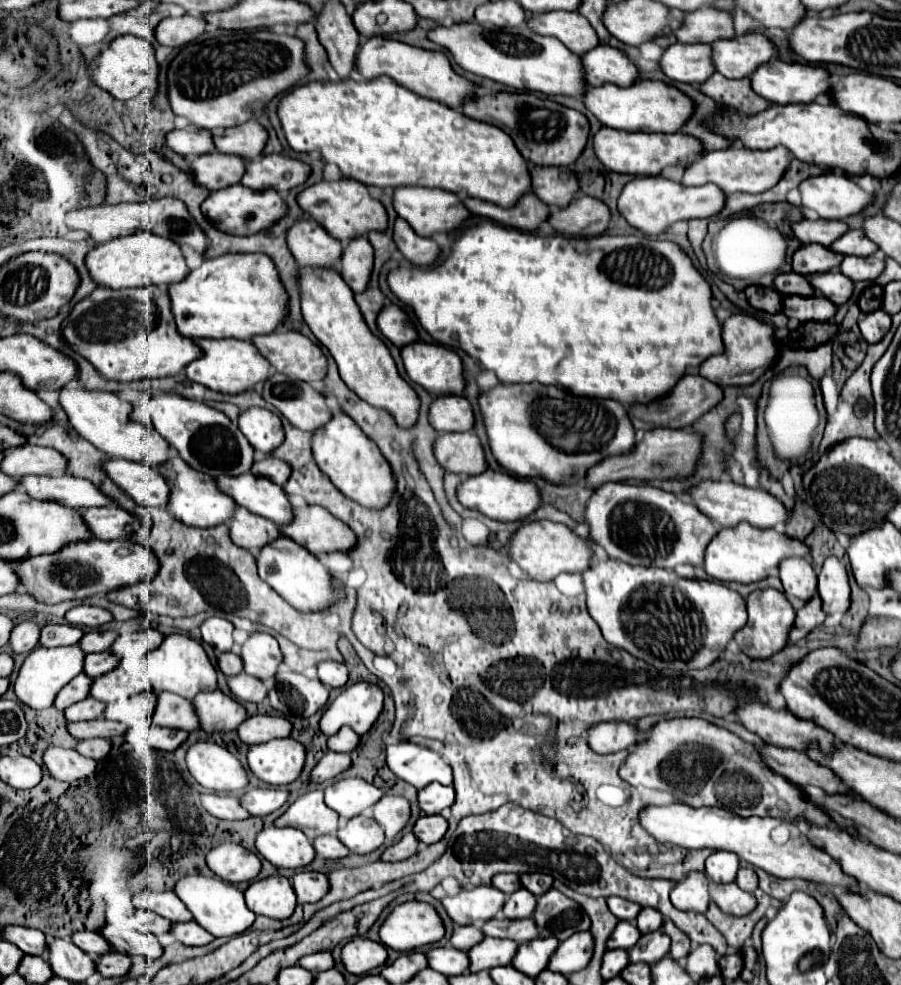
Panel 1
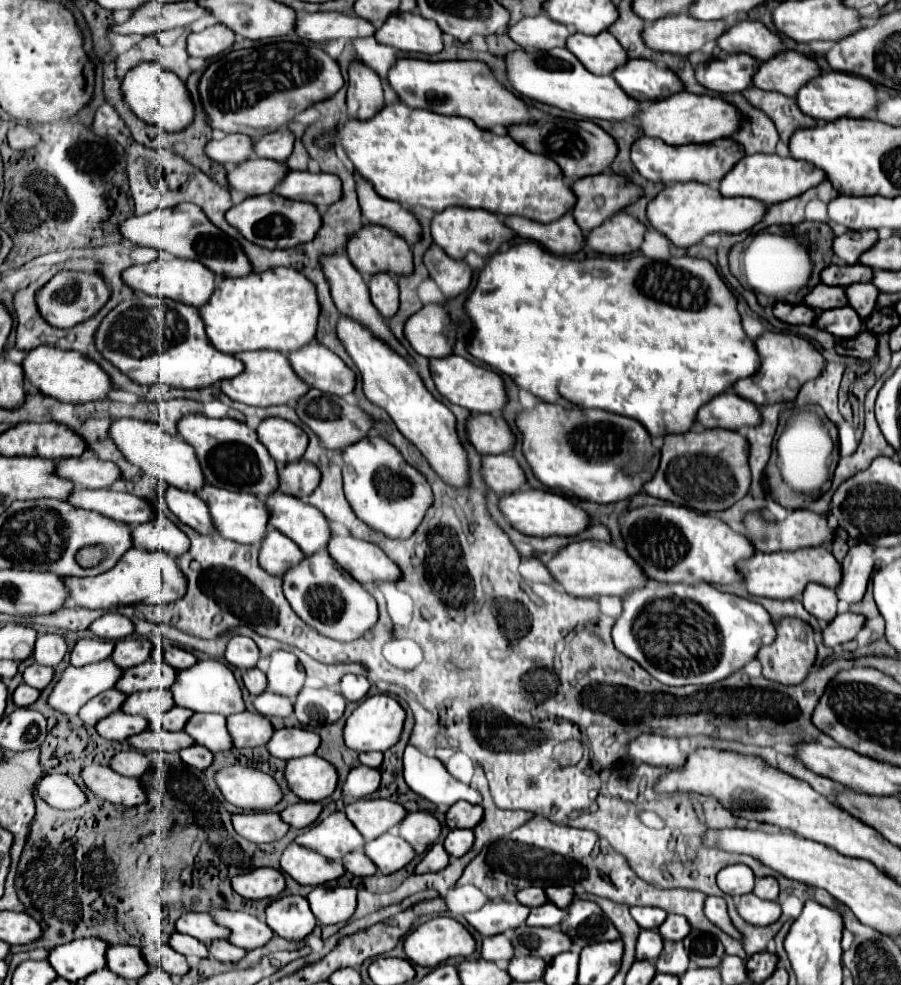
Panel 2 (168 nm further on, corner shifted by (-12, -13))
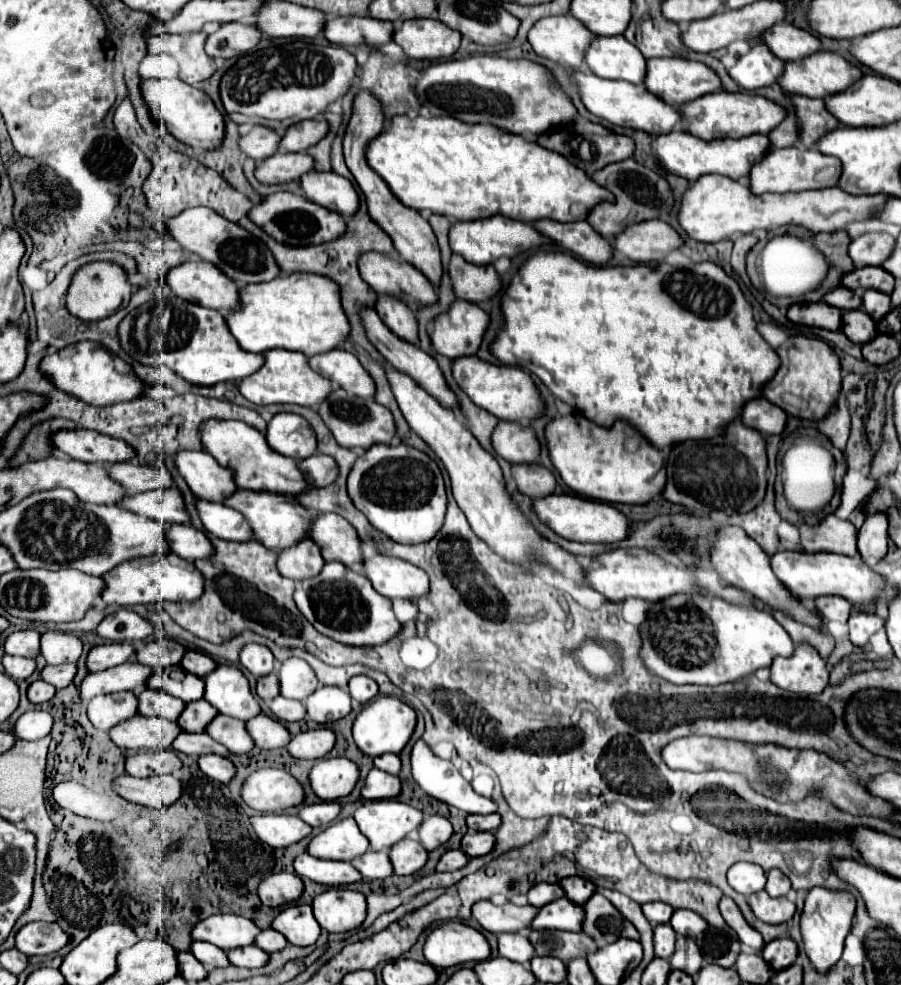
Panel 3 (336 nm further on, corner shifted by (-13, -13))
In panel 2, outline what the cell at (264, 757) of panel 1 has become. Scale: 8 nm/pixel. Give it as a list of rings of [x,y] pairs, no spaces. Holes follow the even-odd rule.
[[[317,755],[287,761],[283,771],[289,789],[303,801],[321,801],[335,791],[337,771]]]

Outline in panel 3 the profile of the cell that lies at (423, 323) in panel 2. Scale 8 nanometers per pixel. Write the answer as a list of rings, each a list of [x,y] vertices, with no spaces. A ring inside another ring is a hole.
[[[456,301],[452,309],[436,319],[436,327],[430,333],[432,345],[438,353],[456,359],[476,355],[482,337],[490,325],[490,315],[470,301]]]

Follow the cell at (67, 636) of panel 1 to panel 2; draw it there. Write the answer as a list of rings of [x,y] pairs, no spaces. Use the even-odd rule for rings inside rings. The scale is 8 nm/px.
[[[81,639],[75,643],[75,647],[69,653],[69,661],[75,667],[81,665],[89,665],[95,661],[103,661],[109,659],[113,651],[113,643],[111,641],[101,641],[101,639]]]

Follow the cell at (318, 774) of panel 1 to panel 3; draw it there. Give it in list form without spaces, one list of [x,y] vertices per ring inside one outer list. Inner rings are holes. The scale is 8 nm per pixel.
[[[372,769],[362,787],[364,799],[392,799],[398,797],[398,793],[400,793],[400,779],[380,769]]]

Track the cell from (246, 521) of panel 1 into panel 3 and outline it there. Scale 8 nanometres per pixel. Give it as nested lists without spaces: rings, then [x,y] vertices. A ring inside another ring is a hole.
[[[304,539],[302,543],[282,549],[278,553],[278,571],[294,581],[302,581],[318,575],[324,563],[326,561],[322,559],[318,545],[314,541],[310,543],[310,539]]]

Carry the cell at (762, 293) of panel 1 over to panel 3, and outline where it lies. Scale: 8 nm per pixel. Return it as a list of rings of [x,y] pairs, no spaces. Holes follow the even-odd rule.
[[[796,303],[788,309],[788,319],[792,323],[822,327],[828,331],[838,331],[842,327],[842,311],[838,307],[830,307],[828,303]]]

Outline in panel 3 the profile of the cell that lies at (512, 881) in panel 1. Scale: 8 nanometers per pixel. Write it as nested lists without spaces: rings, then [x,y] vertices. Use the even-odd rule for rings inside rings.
[[[538,883],[528,891],[530,905],[534,905],[538,909],[560,897],[564,897],[564,889],[560,887],[560,883]]]

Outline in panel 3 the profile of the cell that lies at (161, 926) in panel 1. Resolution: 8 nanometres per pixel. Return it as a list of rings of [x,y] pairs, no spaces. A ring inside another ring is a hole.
[[[194,941],[194,943],[192,943],[192,955],[194,955],[202,965],[206,965],[206,969],[228,967],[228,965],[230,965],[226,953],[224,953],[220,947],[212,945],[212,943]]]

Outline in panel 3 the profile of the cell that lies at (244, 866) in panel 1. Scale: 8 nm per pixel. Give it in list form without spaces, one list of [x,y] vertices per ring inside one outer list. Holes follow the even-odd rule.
[[[274,873],[258,887],[258,895],[264,905],[280,907],[296,901],[304,893],[304,883],[294,873]]]

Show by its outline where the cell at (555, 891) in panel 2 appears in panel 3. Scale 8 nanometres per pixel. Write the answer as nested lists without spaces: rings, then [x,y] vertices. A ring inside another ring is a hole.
[[[578,875],[562,879],[560,885],[564,887],[566,897],[572,899],[574,903],[578,903],[578,905],[586,903],[586,899],[590,899],[592,893],[596,891],[596,885],[590,879],[584,879],[584,877],[578,877]]]

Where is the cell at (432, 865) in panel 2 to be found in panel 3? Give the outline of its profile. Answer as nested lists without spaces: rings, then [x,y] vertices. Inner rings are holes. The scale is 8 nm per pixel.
[[[452,849],[452,851],[448,851],[448,853],[440,859],[436,871],[456,871],[456,869],[462,869],[462,867],[468,863],[468,859],[470,859],[470,857],[466,857],[462,849]]]

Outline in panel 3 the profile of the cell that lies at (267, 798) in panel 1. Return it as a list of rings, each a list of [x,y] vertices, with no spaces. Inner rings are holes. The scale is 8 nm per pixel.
[[[322,801],[316,805],[302,805],[300,807],[300,819],[306,821],[312,827],[328,825],[340,815],[342,805],[338,801]]]

